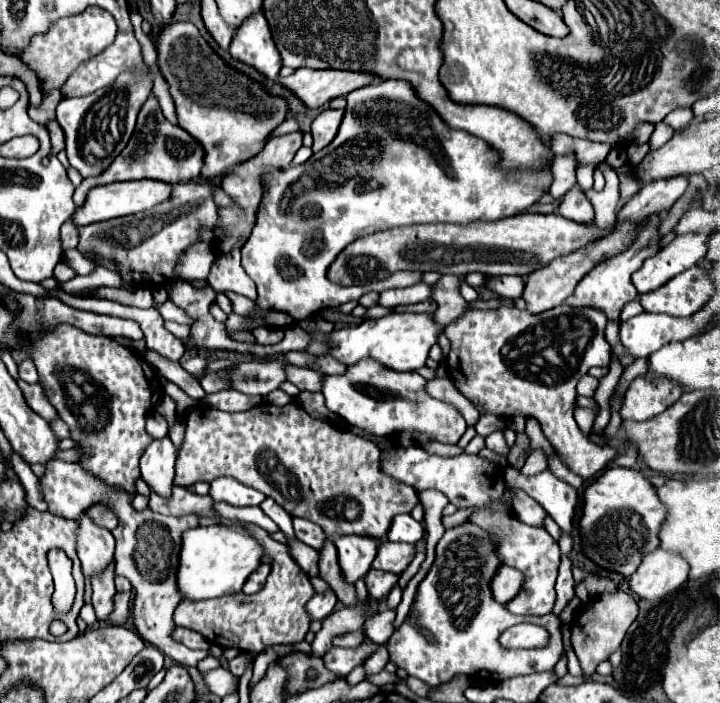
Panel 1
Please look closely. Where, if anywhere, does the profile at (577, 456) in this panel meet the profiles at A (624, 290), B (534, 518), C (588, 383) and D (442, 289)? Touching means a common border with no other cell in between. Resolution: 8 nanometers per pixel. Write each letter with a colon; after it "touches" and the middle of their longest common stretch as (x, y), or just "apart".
A: touches (588, 308)
B: apart
C: touches (577, 383)
D: touches (456, 320)

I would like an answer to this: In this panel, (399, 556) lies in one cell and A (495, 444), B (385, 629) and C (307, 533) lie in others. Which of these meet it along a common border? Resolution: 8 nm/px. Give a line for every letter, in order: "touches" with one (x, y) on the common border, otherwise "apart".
A: apart
B: apart
C: apart

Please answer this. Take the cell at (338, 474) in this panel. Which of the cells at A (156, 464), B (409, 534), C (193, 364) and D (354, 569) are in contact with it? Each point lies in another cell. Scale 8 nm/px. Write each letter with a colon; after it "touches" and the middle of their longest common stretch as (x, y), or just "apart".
A: touches (174, 466)
B: touches (392, 519)
C: apart
D: touches (358, 534)

